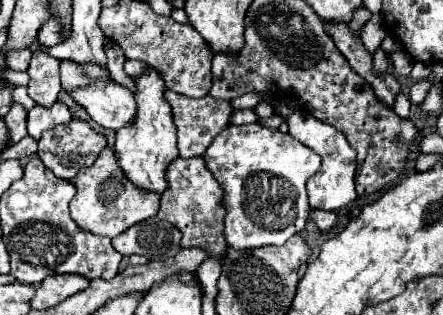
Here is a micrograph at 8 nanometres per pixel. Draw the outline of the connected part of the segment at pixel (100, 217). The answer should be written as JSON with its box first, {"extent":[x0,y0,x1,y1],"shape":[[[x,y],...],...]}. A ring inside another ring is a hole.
{"extent":[69,147,159,237],"shape":[[[105,147],[101,155],[95,159],[91,167],[81,169],[69,183],[75,185],[77,193],[71,199],[71,217],[73,221],[83,229],[93,235],[103,235],[103,237],[117,237],[129,227],[155,217],[159,211],[159,195],[157,193],[143,193],[139,191],[121,171],[117,165],[115,153],[111,147]]]}

